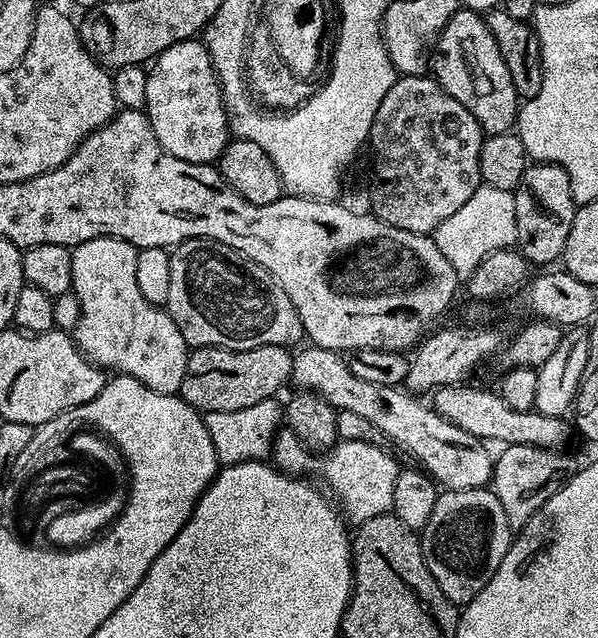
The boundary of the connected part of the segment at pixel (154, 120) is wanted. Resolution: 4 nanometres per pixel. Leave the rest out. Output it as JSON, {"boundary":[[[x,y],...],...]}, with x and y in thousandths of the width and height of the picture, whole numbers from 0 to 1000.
{"boundary":[[[324,58],[273,77],[273,83],[266,83],[263,91],[254,94],[247,113],[246,158],[239,172],[253,190],[253,202],[259,202],[259,215],[266,215],[266,227],[273,227],[273,234],[279,234],[286,246],[299,246],[299,252],[361,257],[383,224],[386,207],[370,150],[370,135],[341,66]]]}

